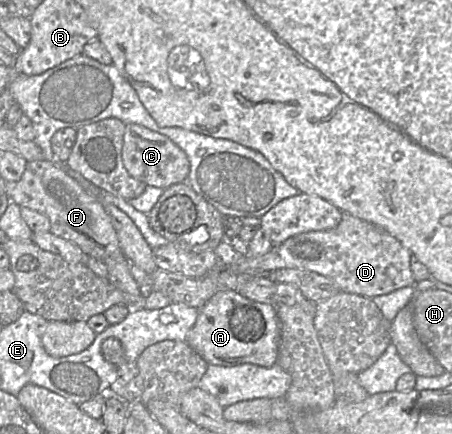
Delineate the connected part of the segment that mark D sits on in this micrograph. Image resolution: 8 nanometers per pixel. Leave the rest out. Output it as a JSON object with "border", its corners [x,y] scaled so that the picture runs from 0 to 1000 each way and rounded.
{"border":[[[759,491],[746,523],[723,532],[684,532],[637,548],[624,562],[602,569],[580,590],[555,594],[535,588],[520,606],[496,615],[473,618],[462,629],[600,629],[611,620],[659,618],[692,624],[735,643],[752,673],[783,675],[805,684],[861,677],[878,666],[920,654],[909,622],[912,583],[885,555],[843,523],[794,505],[772,491]]]}

